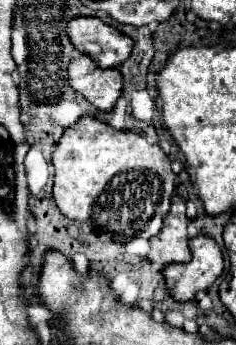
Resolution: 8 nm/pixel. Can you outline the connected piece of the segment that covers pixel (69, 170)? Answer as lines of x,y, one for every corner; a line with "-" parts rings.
89,115
81,117
59,139
53,151
53,167
53,199
65,217
85,221
97,233
115,233
125,239
149,239
161,231
177,175
163,149
151,145
143,135
117,131

